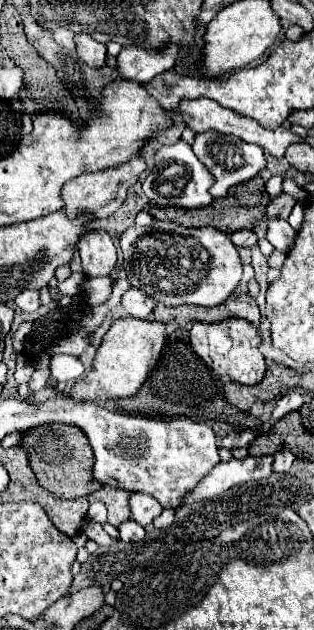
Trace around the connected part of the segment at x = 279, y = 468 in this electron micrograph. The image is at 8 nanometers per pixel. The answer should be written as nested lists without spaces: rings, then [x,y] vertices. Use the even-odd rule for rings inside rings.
[[[287,450],[278,451],[274,454],[274,462],[272,464],[273,472],[288,472],[295,460],[295,456]]]

